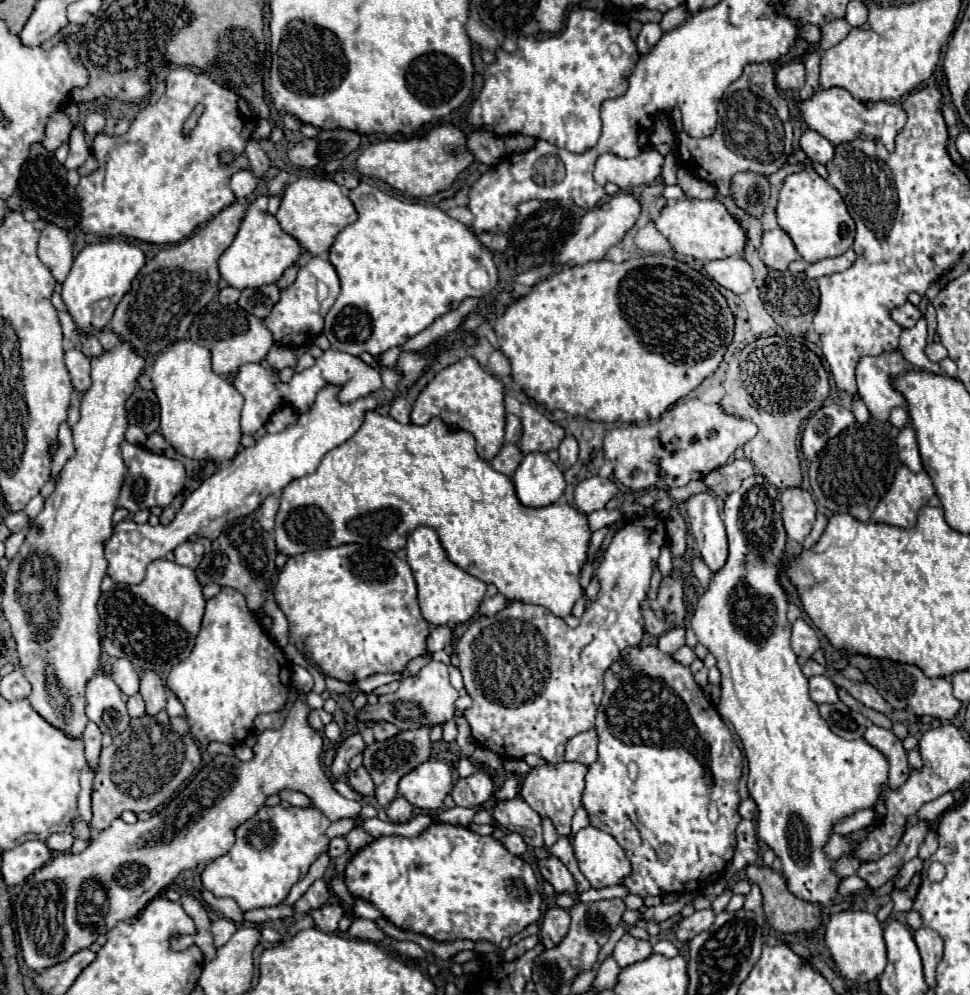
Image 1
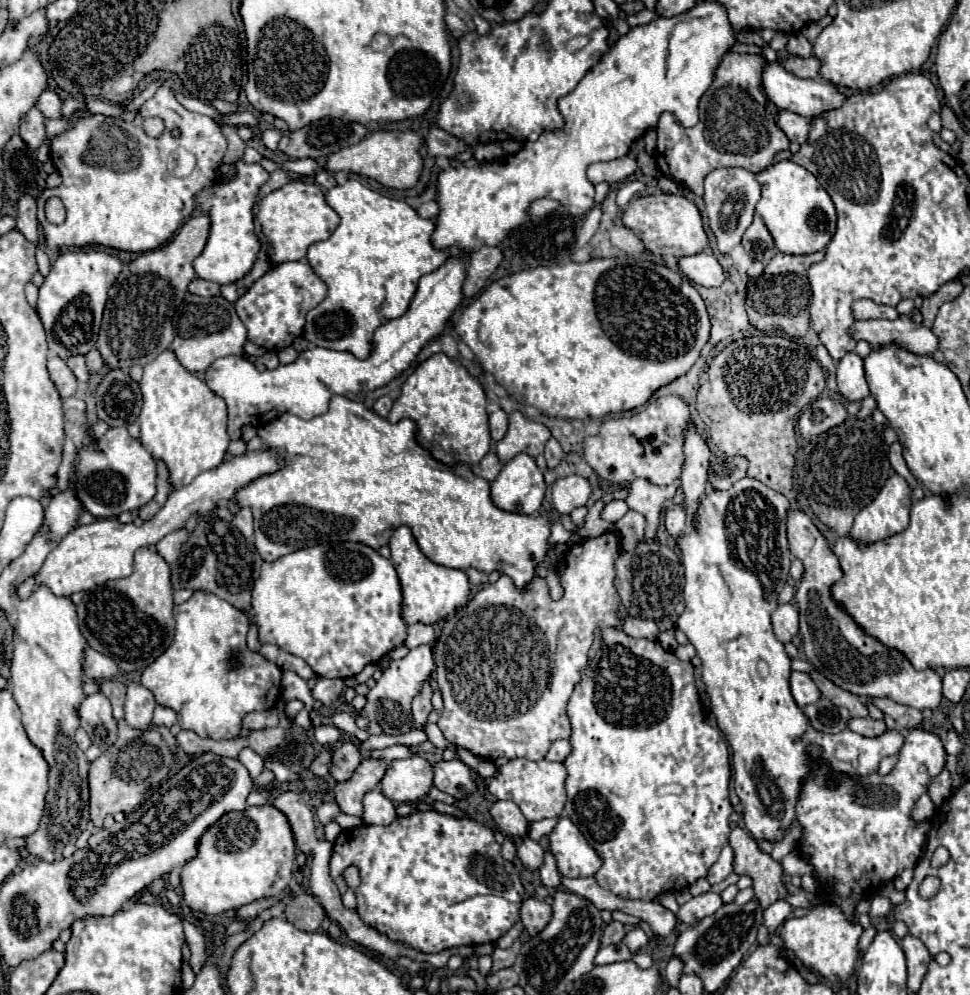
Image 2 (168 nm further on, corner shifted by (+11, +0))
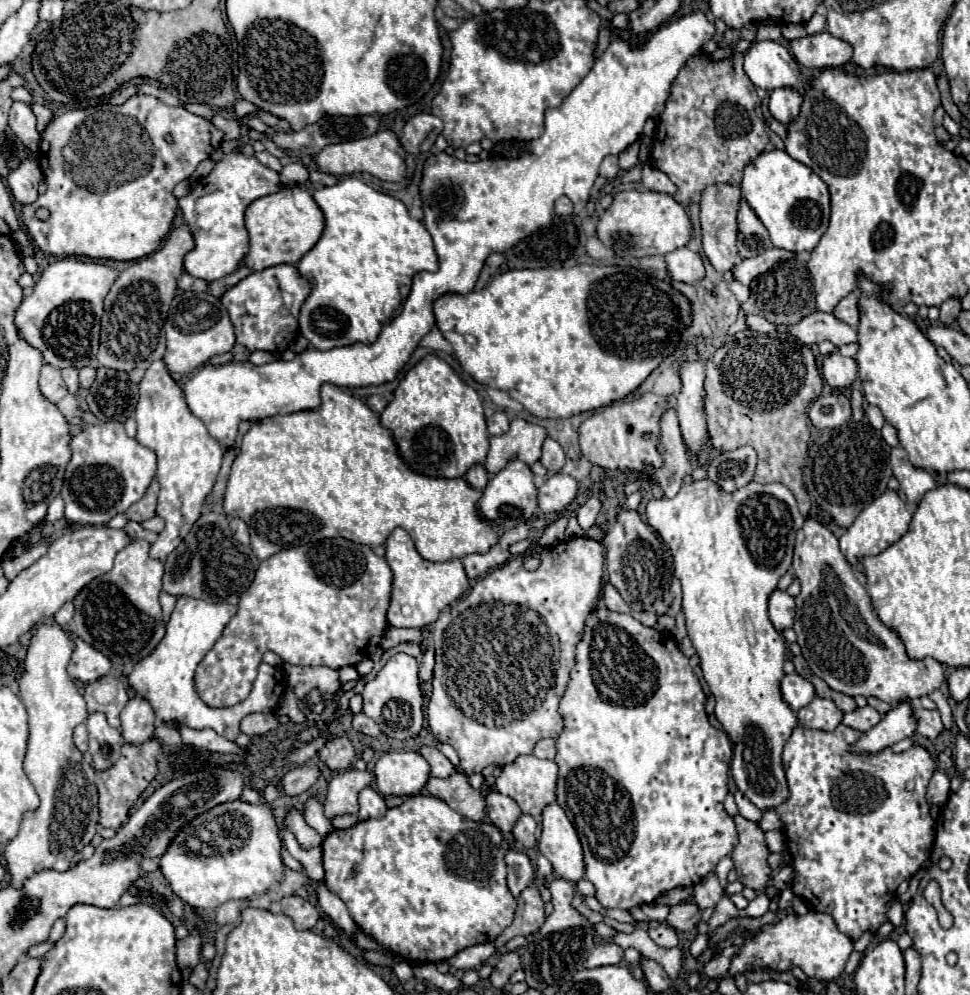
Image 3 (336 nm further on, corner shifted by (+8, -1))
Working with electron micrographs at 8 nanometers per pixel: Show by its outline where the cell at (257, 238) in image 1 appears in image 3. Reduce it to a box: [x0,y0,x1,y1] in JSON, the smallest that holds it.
[177,154,281,282]

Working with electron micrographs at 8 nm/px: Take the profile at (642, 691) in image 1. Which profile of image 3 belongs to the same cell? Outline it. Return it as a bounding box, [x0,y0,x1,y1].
[555,604,737,910]

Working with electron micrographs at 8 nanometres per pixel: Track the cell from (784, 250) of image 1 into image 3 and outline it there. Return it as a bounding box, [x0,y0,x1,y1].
[737,200,773,258]

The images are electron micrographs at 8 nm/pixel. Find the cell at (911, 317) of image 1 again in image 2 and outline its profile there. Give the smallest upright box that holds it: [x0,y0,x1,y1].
[854,299,898,319]

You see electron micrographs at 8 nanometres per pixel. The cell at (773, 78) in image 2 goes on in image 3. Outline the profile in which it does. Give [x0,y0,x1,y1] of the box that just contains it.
[743,42,807,92]

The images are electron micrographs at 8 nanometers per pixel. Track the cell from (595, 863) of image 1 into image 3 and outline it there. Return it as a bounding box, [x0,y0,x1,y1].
[539,804,585,882]

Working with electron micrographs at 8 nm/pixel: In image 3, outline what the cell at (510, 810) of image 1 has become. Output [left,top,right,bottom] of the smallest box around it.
[485,790,521,834]

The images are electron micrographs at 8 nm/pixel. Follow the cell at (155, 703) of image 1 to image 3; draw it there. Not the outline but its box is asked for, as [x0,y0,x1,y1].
[121,696,155,744]

